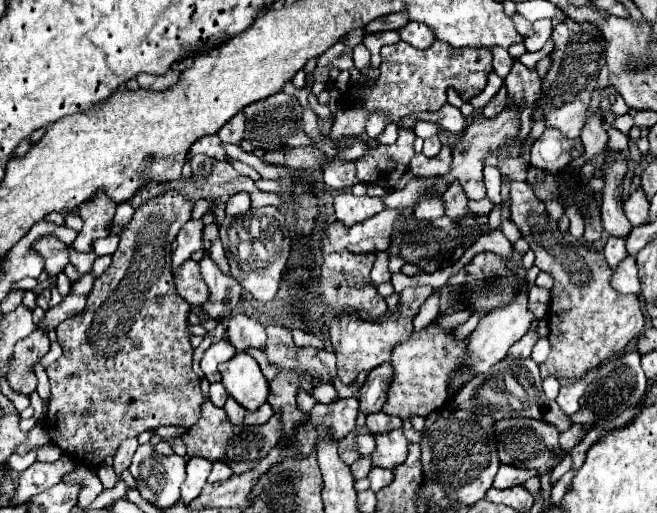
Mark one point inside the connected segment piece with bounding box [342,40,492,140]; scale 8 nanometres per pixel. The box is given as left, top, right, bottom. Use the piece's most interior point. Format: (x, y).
(411, 80)

